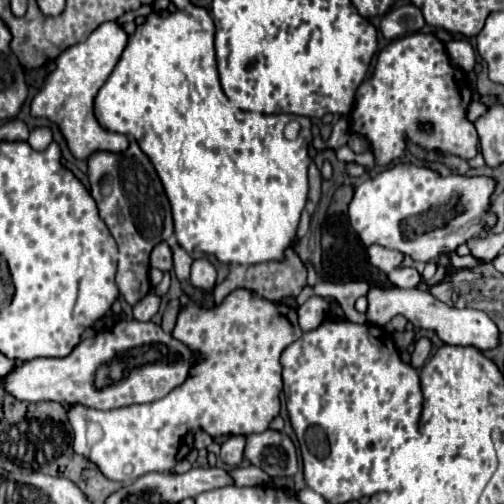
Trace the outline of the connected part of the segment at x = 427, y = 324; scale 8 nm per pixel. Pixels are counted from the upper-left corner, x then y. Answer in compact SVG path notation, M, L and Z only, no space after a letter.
M372 287L368 293L368 321L372 325L386 325L394 315L404 315L414 327L426 329L426 331L434 331L446 345L456 345L456 347L476 347L480 351L488 351L488 349L496 349L500 345L500 333L496 323L478 309L456 309L456 307L448 307L446 303L438 301L436 297L432 297L428 291L420 291L420 289L380 289L380 287Z

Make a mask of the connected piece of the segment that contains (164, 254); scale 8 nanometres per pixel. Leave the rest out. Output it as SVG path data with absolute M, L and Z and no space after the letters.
M158 243L154 249L152 249L152 255L150 255L150 265L160 269L160 271L172 271L172 251L168 247L168 243Z

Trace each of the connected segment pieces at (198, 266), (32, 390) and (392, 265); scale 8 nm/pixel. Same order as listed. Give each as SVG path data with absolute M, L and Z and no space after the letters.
M198 259L192 263L190 283L202 291L212 291L216 285L216 269L208 259Z
M120 321L114 329L84 339L68 357L32 359L4 377L6 391L20 401L58 401L62 405L86 405L94 409L118 409L136 403L152 403L166 397L200 361L200 353L164 333L148 321Z
M372 245L368 247L368 257L370 257L370 263L382 271L394 271L396 267L400 267L404 255L398 253L398 251L392 251L392 249L386 249L386 247L380 247L380 245Z

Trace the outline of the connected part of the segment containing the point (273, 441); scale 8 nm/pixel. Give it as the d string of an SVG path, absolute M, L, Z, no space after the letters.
M266 429L264 433L248 435L246 441L246 459L270 477L292 477L298 471L296 447L288 435Z

